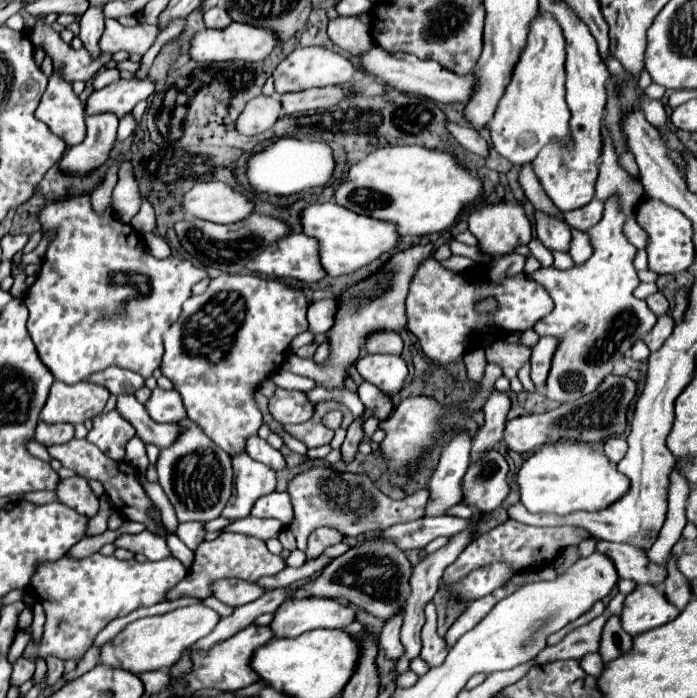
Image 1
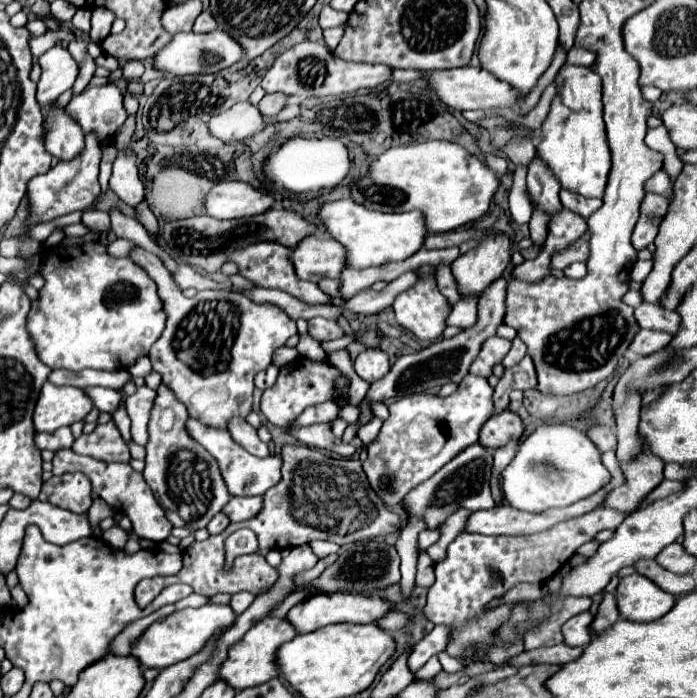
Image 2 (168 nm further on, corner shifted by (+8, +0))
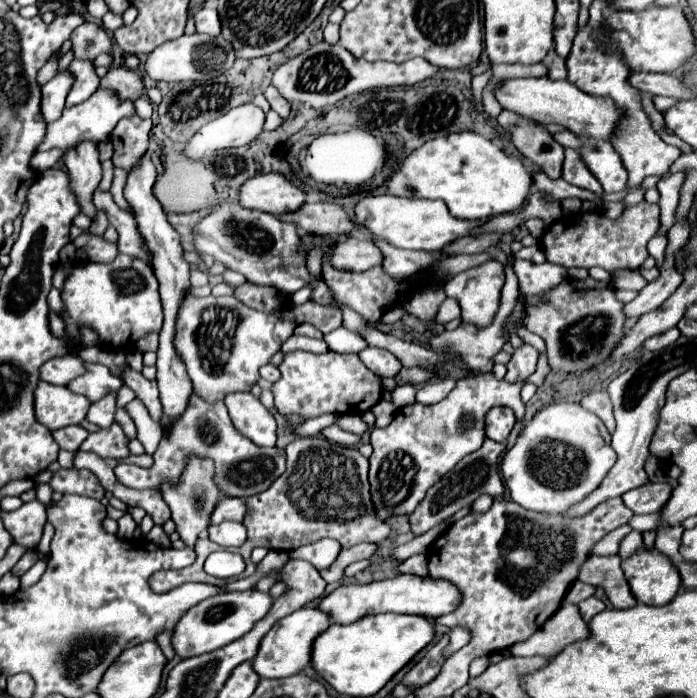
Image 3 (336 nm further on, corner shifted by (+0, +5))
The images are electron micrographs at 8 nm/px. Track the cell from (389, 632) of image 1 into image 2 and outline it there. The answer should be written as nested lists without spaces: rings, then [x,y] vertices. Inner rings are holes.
[[[410,517],[404,525],[404,529],[400,531],[398,539],[396,539],[396,551],[402,559],[400,563],[400,571],[402,571],[402,581],[400,581],[400,591],[404,599],[410,599],[412,591],[414,591],[414,577],[416,577],[416,563],[418,563],[418,535],[420,531],[424,531],[424,519],[422,517]]]

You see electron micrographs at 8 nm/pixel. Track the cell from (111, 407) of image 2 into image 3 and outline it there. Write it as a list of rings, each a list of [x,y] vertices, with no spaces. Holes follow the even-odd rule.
[[[86,362],[84,366],[86,366],[84,376],[78,376],[76,380],[72,380],[68,384],[68,388],[74,394],[82,394],[90,402],[98,402],[108,392],[118,390],[122,386],[122,380],[116,378],[106,366],[102,366],[102,364],[90,364],[90,362]]]

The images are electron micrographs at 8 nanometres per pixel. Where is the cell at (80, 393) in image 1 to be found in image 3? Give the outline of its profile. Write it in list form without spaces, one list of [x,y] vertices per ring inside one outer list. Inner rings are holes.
[[[40,382],[34,392],[36,420],[48,430],[58,430],[70,424],[80,424],[88,414],[90,402],[86,396],[70,392],[66,386]]]

